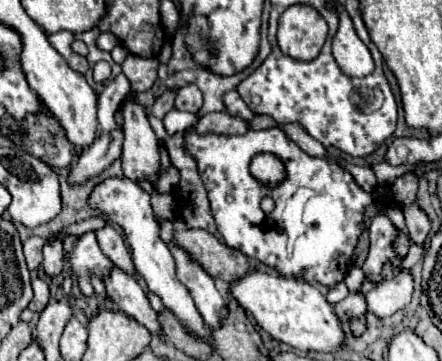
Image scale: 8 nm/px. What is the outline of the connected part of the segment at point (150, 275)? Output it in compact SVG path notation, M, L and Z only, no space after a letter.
M110 176L92 188L92 192L88 196L88 204L96 212L108 216L114 224L118 224L124 230L124 236L126 236L130 250L132 250L132 262L136 266L136 272L146 280L148 288L160 296L164 306L170 308L192 334L204 336L212 342L210 328L204 324L204 320L202 320L200 312L196 310L194 300L188 294L188 290L178 282L176 272L174 272L174 258L172 258L170 250L166 248L166 244L158 236L160 226L158 226L154 210L150 206L150 194L144 192L134 180L128 180L126 176L122 176L122 178Z

